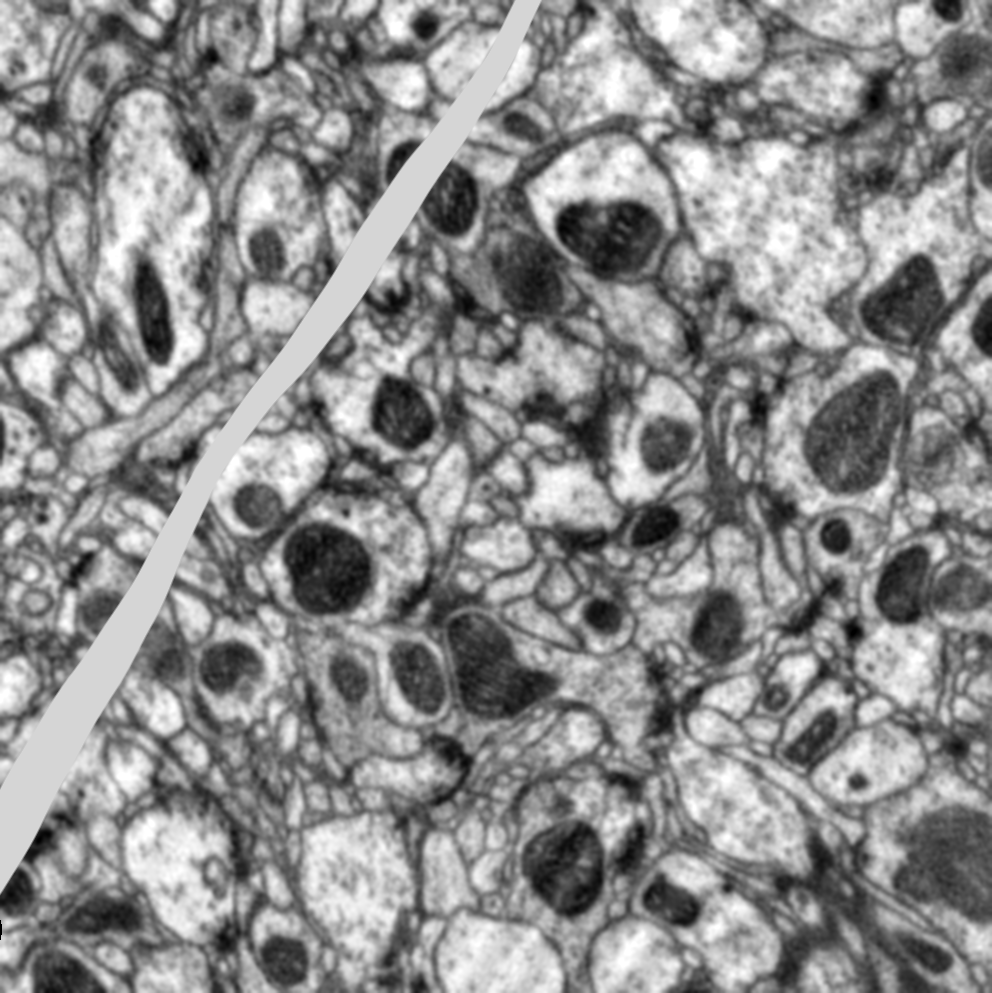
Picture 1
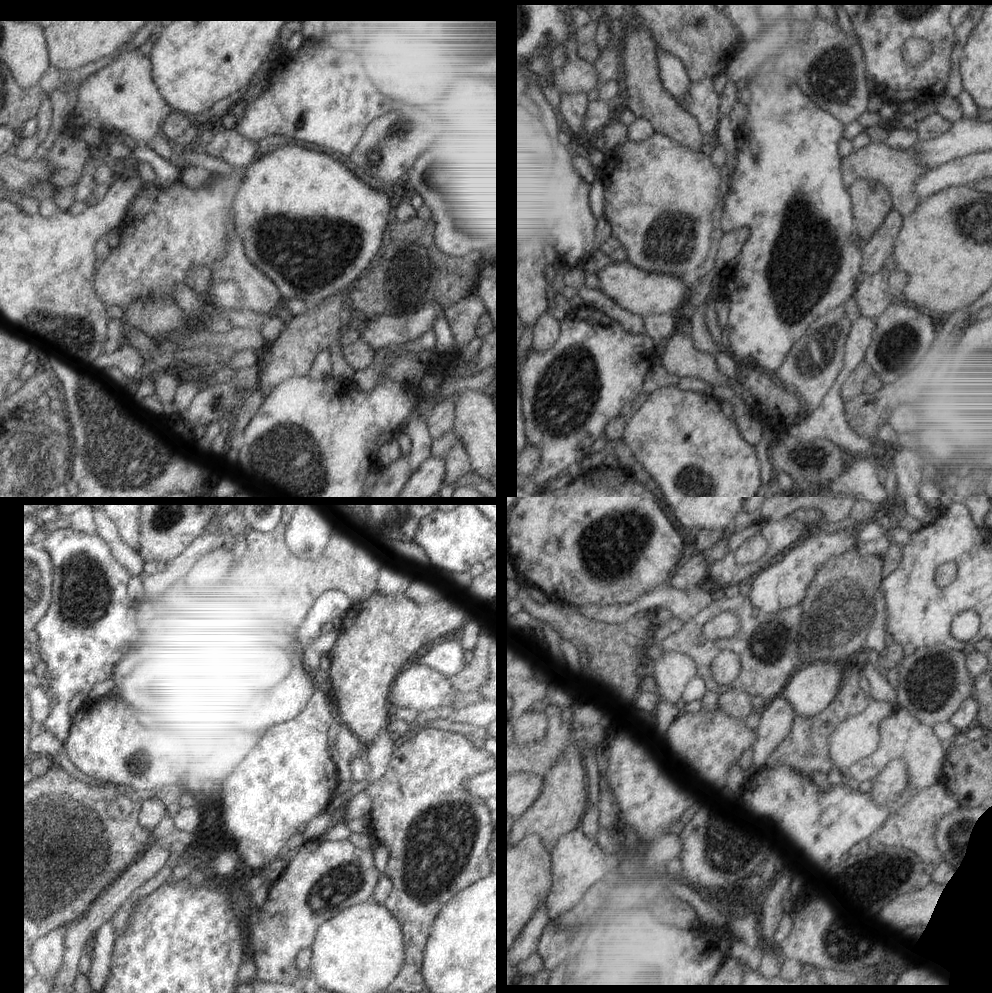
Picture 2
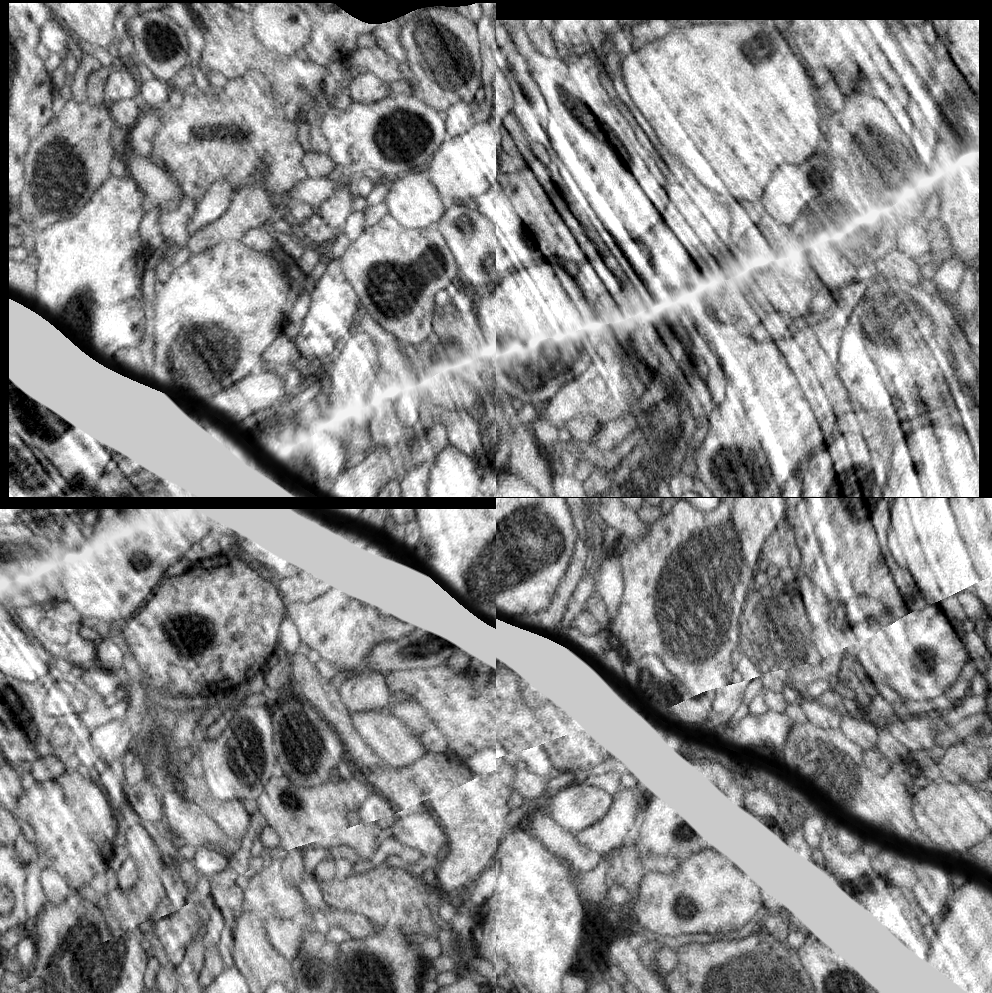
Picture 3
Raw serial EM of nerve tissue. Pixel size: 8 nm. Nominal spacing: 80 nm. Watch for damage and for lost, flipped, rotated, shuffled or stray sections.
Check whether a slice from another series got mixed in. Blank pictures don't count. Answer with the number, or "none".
none

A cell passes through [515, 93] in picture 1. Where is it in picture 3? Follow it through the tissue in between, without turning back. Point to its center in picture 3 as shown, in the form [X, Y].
[468, 166]

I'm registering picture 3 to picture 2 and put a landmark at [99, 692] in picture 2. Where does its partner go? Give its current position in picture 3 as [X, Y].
[761, 810]

